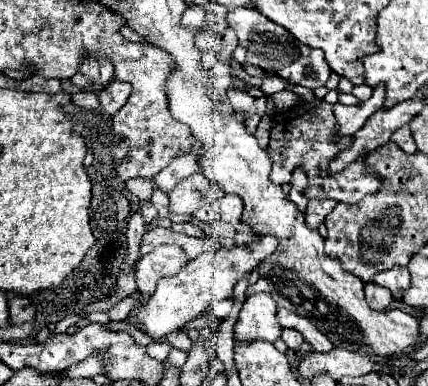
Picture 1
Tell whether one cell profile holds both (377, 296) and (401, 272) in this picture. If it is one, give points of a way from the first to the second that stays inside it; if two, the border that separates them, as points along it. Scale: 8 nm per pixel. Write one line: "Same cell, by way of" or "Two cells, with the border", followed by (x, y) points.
Two cells, with the border (374, 282), (381, 287), (389, 289), (394, 300)

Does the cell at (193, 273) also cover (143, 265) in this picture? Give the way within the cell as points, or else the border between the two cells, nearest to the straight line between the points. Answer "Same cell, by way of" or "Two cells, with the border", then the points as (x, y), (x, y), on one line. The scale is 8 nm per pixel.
Two cells, with the border (148, 296), (153, 295), (161, 279), (174, 277), (179, 271), (182, 271), (182, 268), (186, 267), (187, 263), (190, 263), (190, 260)

